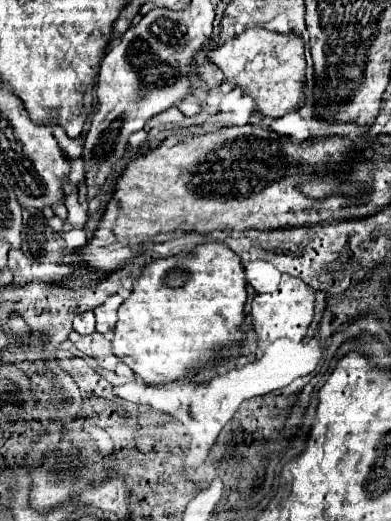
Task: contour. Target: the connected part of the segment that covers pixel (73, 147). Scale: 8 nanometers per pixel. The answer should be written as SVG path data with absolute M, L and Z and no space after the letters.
M55 127L55 129L53 129L53 135L55 135L59 147L65 149L71 159L77 159L77 157L81 155L81 149L83 149L83 139L81 139L81 137L79 137L79 139L69 139L69 137L65 135L65 131L61 131L61 127Z

